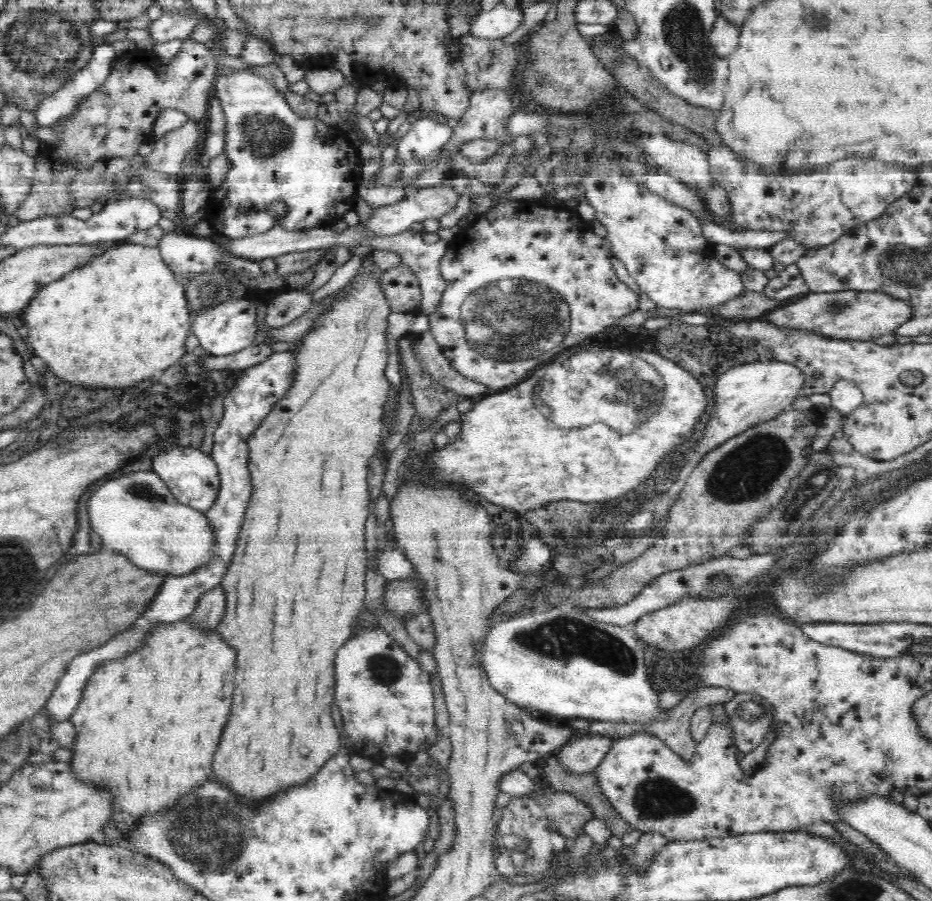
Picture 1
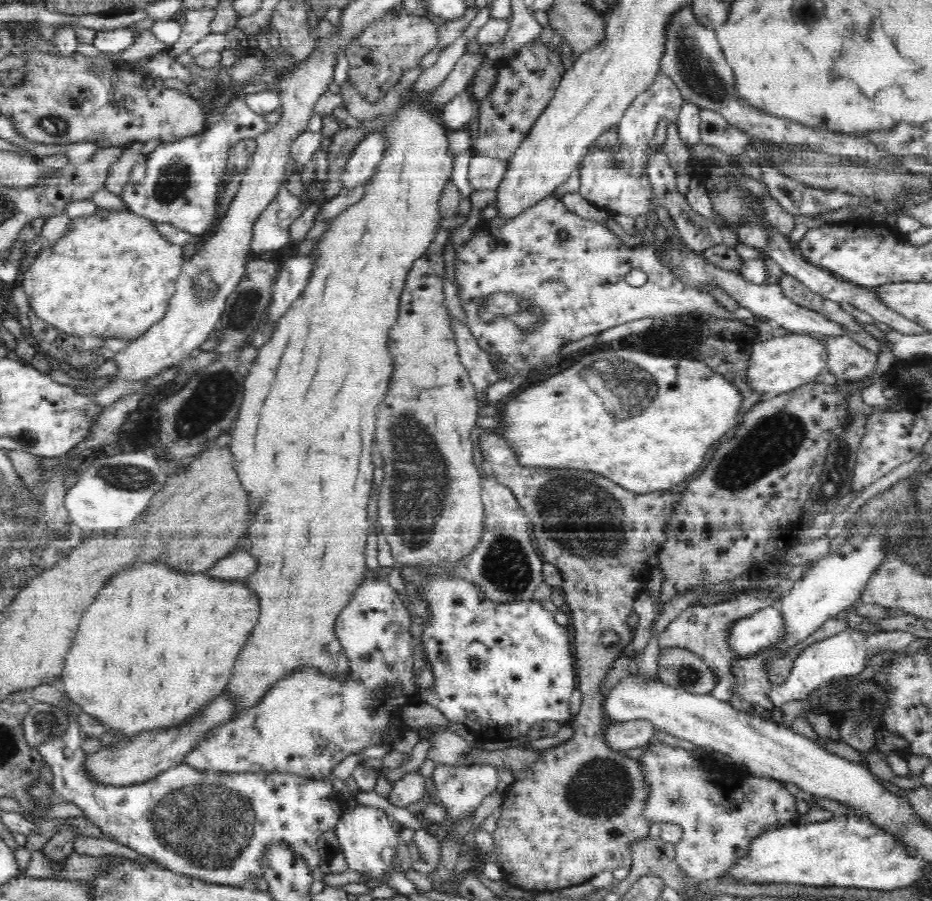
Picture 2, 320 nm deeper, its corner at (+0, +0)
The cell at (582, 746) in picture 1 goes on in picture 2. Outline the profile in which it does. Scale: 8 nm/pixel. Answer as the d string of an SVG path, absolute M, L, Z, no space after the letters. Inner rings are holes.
M646 719L614 725L607 724L604 732L606 745L616 751L629 751L648 744L655 732Z

